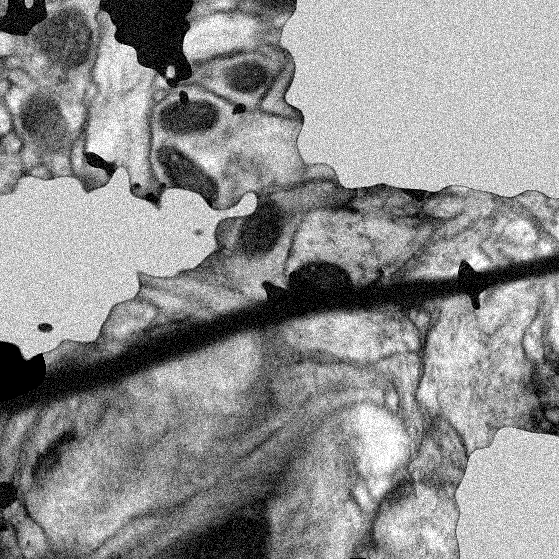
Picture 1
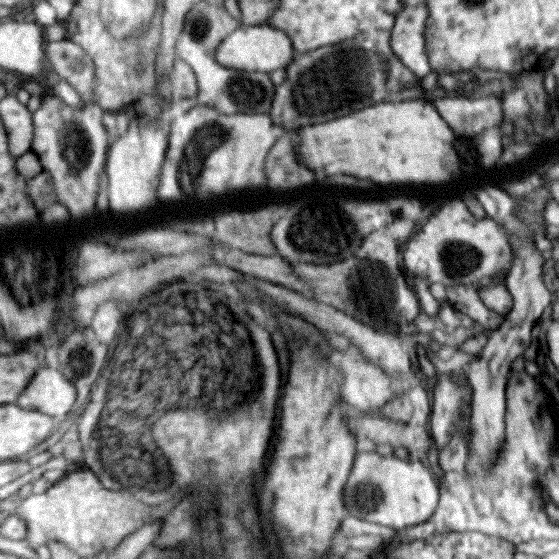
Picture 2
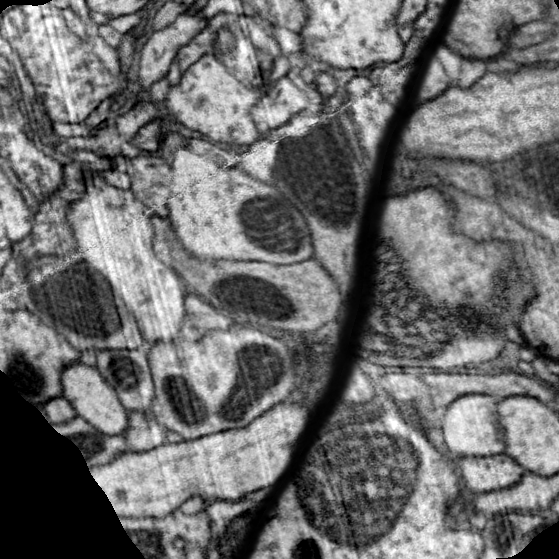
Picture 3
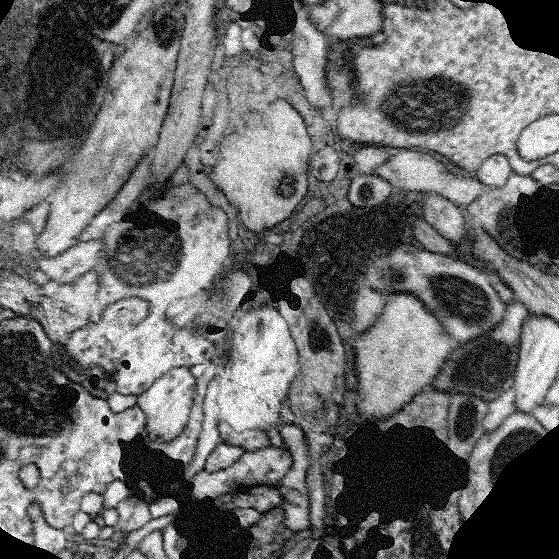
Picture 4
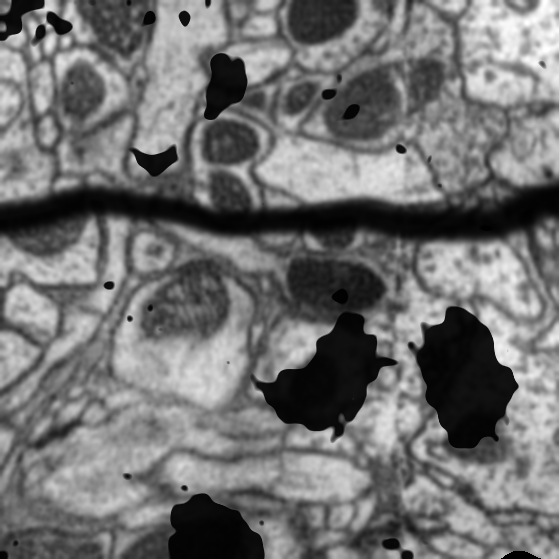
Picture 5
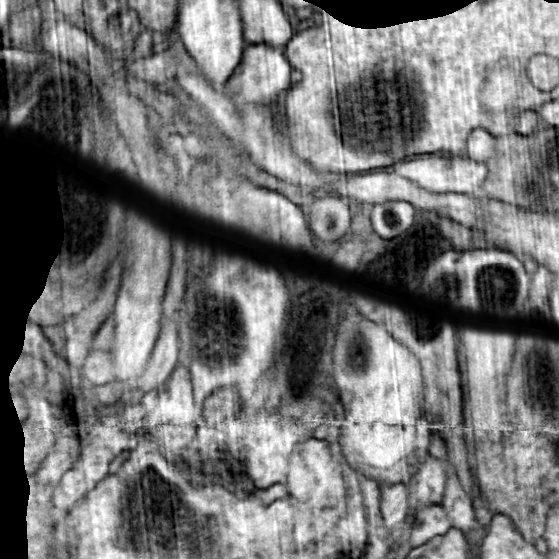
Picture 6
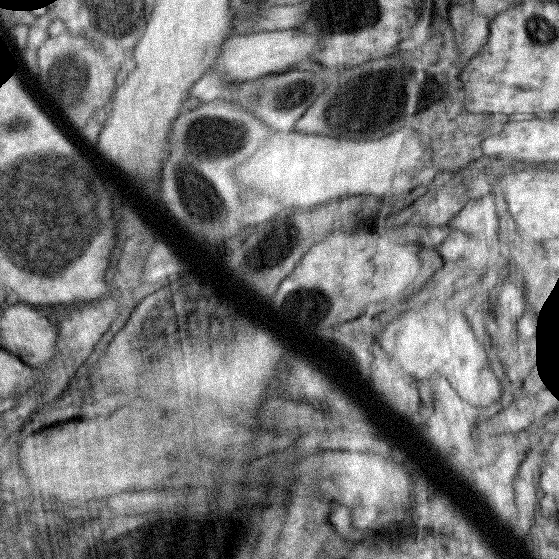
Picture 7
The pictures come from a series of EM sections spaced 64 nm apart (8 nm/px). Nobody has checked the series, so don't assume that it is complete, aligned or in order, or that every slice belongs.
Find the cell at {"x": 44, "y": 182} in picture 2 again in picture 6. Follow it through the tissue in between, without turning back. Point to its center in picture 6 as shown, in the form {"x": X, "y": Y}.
{"x": 512, "y": 179}

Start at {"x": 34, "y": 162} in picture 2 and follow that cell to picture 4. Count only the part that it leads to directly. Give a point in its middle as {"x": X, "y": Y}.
{"x": 545, "y": 173}

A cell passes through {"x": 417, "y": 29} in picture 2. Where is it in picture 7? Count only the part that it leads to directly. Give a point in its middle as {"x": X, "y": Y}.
{"x": 471, "y": 31}

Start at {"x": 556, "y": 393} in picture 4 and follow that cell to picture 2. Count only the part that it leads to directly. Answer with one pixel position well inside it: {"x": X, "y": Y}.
{"x": 257, "y": 9}

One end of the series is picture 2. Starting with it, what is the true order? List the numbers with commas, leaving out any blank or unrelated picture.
2, 3, 1, 7, 5, 6, 4

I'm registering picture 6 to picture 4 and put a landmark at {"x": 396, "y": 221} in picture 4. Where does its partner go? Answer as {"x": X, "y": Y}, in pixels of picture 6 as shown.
{"x": 433, "y": 234}

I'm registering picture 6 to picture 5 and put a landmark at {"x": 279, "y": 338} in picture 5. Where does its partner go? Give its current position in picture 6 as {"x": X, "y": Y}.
{"x": 266, "y": 289}

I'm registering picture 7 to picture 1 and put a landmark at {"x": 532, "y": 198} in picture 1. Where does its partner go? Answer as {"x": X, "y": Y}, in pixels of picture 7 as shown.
{"x": 528, "y": 255}

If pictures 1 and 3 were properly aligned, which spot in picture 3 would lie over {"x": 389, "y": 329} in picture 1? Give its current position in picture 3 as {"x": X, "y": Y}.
{"x": 363, "y": 113}

